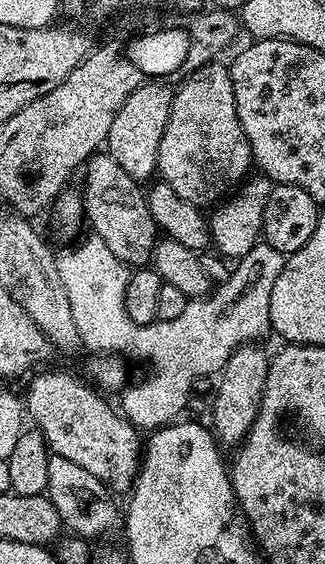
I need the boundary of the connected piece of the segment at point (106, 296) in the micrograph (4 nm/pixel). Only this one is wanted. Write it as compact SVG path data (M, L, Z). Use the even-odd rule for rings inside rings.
M93 236L87 237L87 242L79 241L77 244L79 246L74 246L71 250L66 250L63 254L59 253L57 255L58 260L58 271L60 272L60 280L64 284L64 292L68 295L68 305L72 308L72 320L76 323L76 332L80 332L80 340L82 341L82 346L85 349L98 350L99 355L102 356L121 356L123 359L129 360L128 358L139 358L142 362L150 362L150 366L155 370L156 373L151 376L151 378L146 378L143 382L138 382L133 386L133 384L127 385L125 389L121 391L120 397L122 397L122 406L120 405L121 413L125 416L127 420L130 421L133 426L140 432L153 432L161 428L161 426L168 426L171 422L181 419L183 417L184 411L190 405L191 399L191 386L197 378L204 378L207 376L217 375L224 367L228 364L228 360L232 356L232 352L236 352L236 348L245 346L247 344L257 343L258 338L262 338L267 333L271 333L272 327L270 325L270 301L272 300L272 284L276 284L276 276L280 276L280 272L286 266L286 258L280 253L276 252L276 248L272 248L268 245L265 240L258 240L255 245L242 257L237 259L236 264L230 271L228 280L224 280L222 283L218 284L216 288L211 289L210 293L204 298L192 298L189 299L187 307L184 308L184 312L176 318L176 320L156 321L149 322L148 324L136 324L136 320L132 320L132 316L128 316L128 308L126 307L126 289L128 288L128 280L132 273L131 267L125 266L117 256L111 252L108 248L108 244L104 244L100 239ZM118 278L120 278L120 330L118 330Z

